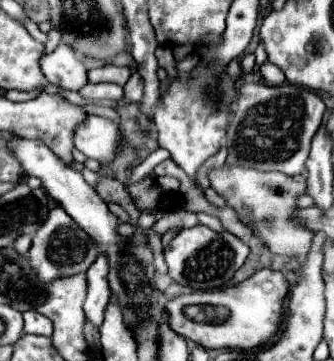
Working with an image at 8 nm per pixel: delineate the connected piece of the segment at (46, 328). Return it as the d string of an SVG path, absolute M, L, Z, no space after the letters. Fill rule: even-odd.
M25 311L23 313L25 319L25 333L33 333L33 335L45 335L49 337L53 331L53 325L47 317L43 317L41 313L33 313L33 311Z

